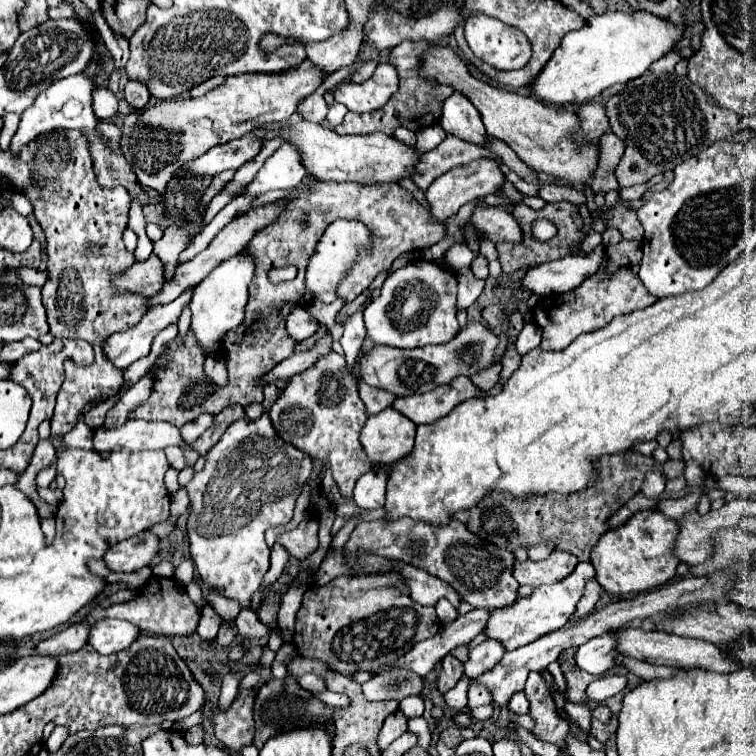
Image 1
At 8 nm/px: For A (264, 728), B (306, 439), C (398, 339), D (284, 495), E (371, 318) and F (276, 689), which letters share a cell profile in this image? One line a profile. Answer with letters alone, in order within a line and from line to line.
A F
B
C E
D

